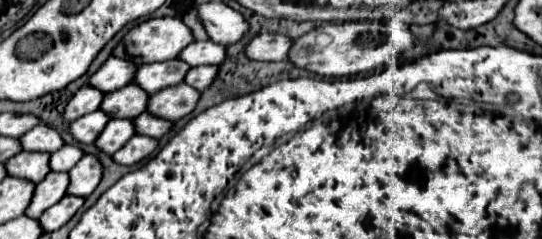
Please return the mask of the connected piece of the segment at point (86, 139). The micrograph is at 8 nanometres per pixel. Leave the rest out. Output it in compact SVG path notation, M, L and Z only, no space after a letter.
M95 111L95 113L89 113L89 115L73 121L69 131L71 131L73 139L77 139L83 145L89 145L99 137L99 133L107 125L107 121L109 121L109 115L103 115L103 111Z

